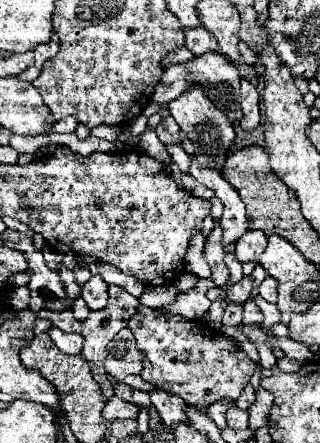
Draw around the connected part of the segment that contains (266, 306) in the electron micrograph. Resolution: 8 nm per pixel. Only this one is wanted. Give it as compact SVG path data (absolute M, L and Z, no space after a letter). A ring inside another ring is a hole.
M253 297L253 301L257 303L257 307L259 307L259 309L263 311L263 315L265 315L263 329L267 329L267 327L271 327L271 325L279 323L279 319L281 319L281 313L279 313L277 305L273 305L273 303L267 303L267 301L265 301L265 299L261 299L261 297Z

